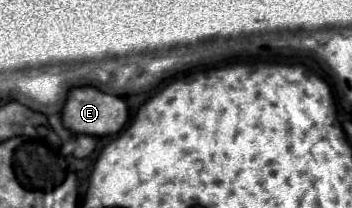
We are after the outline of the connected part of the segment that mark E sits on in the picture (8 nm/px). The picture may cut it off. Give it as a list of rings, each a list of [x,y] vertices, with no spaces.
[[[93,86],[73,88],[63,108],[63,124],[73,134],[117,134],[127,122],[127,104]]]

